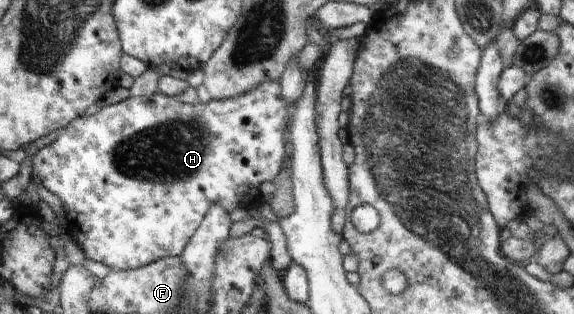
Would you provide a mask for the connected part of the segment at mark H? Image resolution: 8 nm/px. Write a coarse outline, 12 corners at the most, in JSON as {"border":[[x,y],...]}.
{"border":[[279,81],[91,110],[32,158],[87,259],[183,253],[287,163]]}

